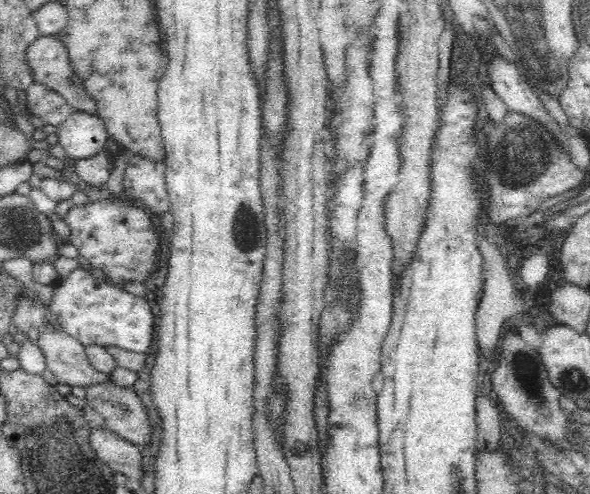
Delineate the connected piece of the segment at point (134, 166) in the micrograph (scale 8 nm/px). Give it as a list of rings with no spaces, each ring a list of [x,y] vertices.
[[[132,153],[127,157],[122,189],[125,196],[148,206],[147,212],[153,216],[170,210],[164,161],[155,161]]]

